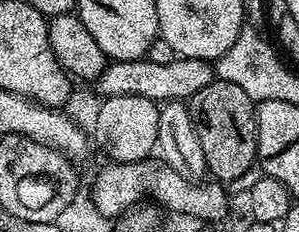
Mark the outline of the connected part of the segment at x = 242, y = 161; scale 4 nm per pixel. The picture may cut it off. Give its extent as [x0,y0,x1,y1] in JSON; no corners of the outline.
[187,78,258,182]

